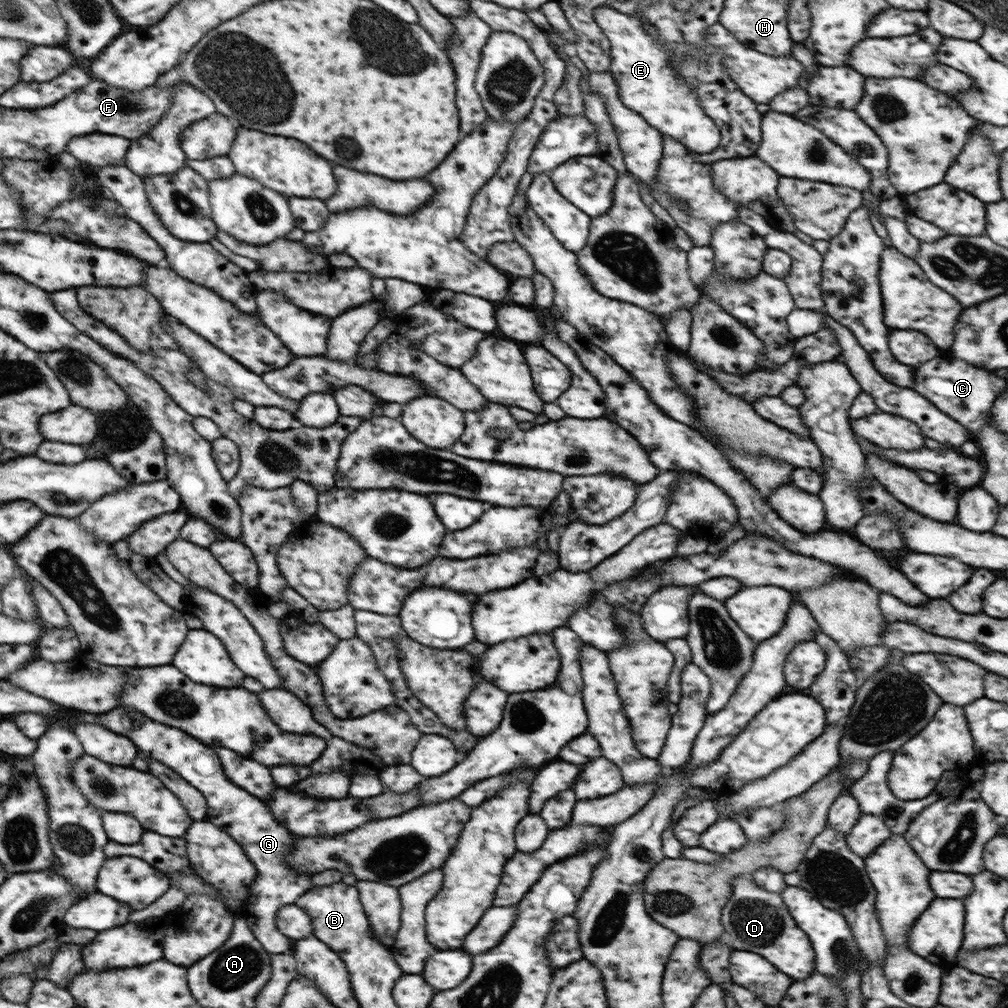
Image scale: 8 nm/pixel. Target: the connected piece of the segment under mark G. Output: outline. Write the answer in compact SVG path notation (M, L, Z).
M118 706L106 714L100 714L96 718L96 722L116 734L128 736L148 758L168 764L168 767L180 773L180 776L183 776L188 784L194 785L203 793L207 802L208 815L206 818L212 824L223 828L233 840L238 841L255 864L256 869L259 870L260 878L255 881L255 884L252 884L252 886L256 886L258 894L251 896L252 900L248 900L246 908L242 910L242 916L248 920L248 924L252 924L252 928L256 928L256 936L260 936L258 940L260 944L264 944L264 950L272 956L286 952L291 953L294 940L282 932L278 932L276 912L282 906L294 904L304 892L308 892L312 888L310 878L313 878L313 874L296 872L288 866L288 856L292 854L292 846L300 838L294 836L286 826L278 824L262 800L258 800L256 796L238 788L224 776L223 764L216 755L216 748L205 745L203 741L199 741L196 737L190 736L178 728L156 724L154 720L146 718L144 712L132 710L132 708L124 710Z

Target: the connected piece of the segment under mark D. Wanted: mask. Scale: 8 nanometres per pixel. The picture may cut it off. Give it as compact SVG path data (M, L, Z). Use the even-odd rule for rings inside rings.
M752 877L732 879L732 893L721 912L722 926L728 945L734 950L762 955L790 979L808 979L815 972L815 950L808 935L796 924L781 894L767 892Z

